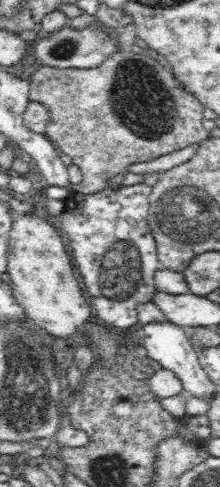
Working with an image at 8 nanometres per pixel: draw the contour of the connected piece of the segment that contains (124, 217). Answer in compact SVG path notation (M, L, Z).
M142 182L90 195L71 192L63 200L64 209L57 217L68 236L74 266L86 285L91 306L101 321L117 329L139 323L136 308L142 302L152 301L156 291L154 274L162 268L156 254L156 239L147 223L152 188Z

